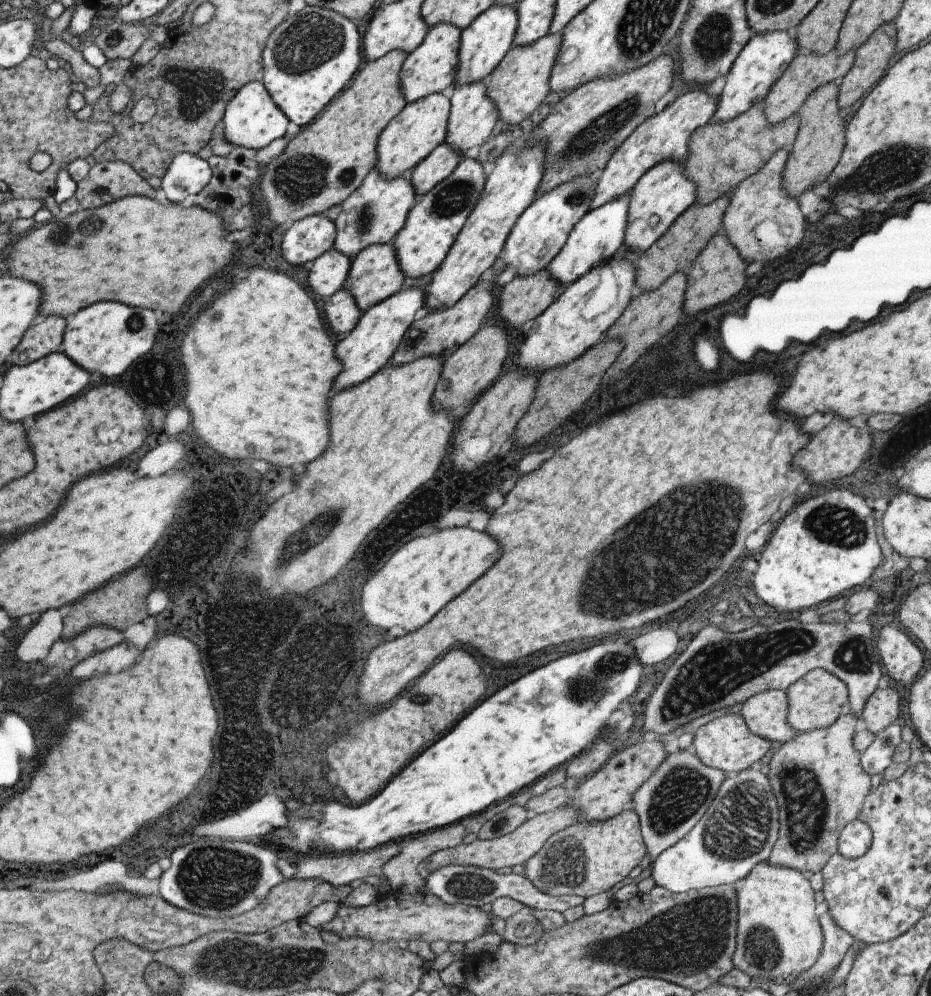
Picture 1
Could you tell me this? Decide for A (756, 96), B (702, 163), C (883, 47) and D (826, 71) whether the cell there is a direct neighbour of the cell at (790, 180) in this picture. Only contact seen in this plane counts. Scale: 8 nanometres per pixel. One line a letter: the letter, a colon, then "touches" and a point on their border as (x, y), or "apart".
A: apart
B: touches (795, 132)
C: touches (835, 99)
D: touches (813, 90)

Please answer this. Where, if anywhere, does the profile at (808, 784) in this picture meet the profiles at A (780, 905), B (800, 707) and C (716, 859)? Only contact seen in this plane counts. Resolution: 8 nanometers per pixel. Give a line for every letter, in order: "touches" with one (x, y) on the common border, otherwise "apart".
A: touches (784, 866)
B: touches (825, 726)
C: touches (777, 812)

